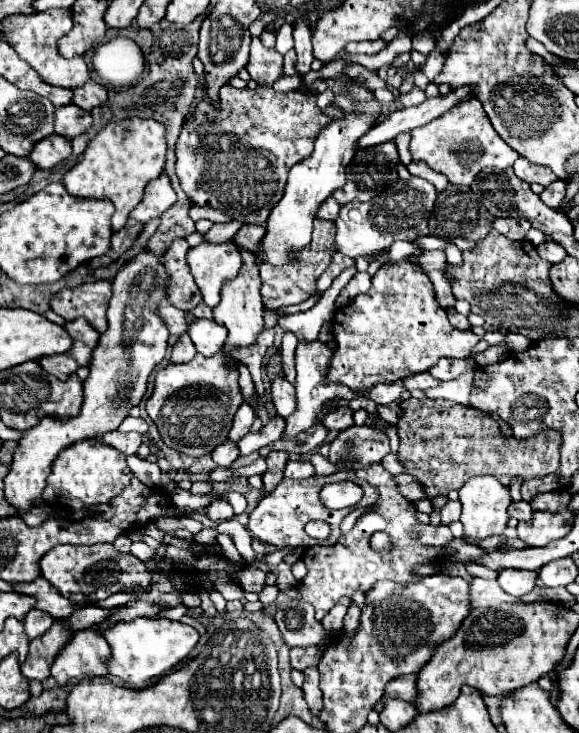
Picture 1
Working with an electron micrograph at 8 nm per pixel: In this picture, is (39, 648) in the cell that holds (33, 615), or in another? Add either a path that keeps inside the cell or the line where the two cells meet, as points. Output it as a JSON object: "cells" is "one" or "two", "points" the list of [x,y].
{"cells":"two","points":[[30,639],[39,638],[40,636],[42,636],[42,634],[45,634],[52,627],[52,624],[55,621]]}

